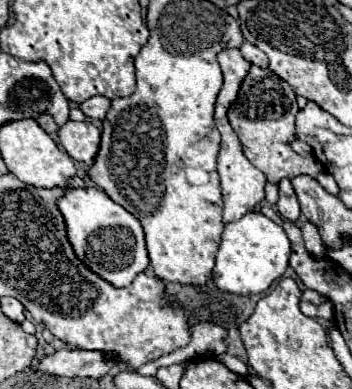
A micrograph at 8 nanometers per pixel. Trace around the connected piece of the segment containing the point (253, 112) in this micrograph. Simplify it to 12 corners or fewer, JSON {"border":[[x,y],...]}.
{"border":[[251,66],[227,120],[243,154],[267,176],[323,166],[291,148],[299,106],[291,86]]}

